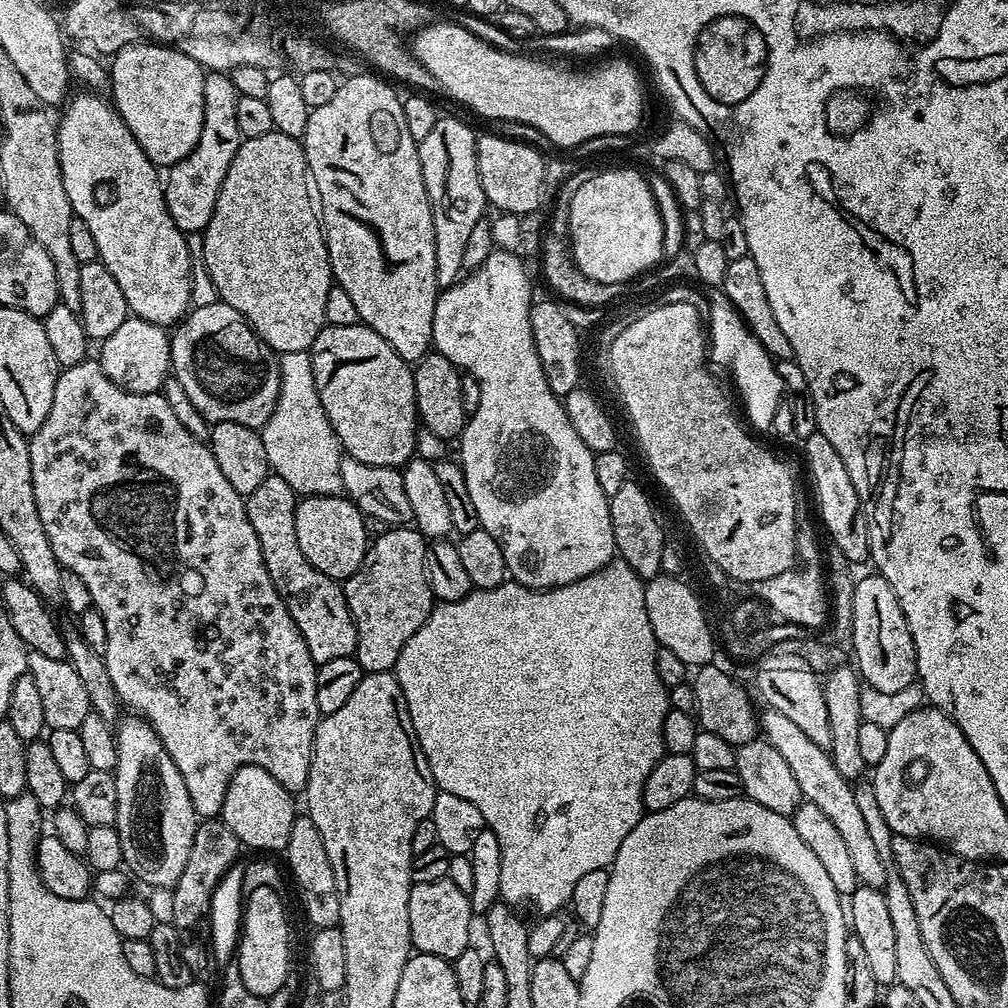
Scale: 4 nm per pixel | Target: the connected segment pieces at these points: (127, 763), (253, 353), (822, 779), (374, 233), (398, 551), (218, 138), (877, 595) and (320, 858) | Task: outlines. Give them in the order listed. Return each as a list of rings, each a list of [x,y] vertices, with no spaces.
[[[135,714],[125,715],[119,721],[115,734],[118,762],[114,775],[118,786],[118,814],[114,827],[118,830],[118,838],[122,838],[124,864],[127,871],[142,883],[152,888],[171,889],[182,874],[182,866],[186,866],[186,858],[190,858],[190,846],[198,827],[198,817],[190,802],[186,782],[182,782],[178,766],[174,766],[166,746],[162,746],[158,734],[147,720]]]
[[[228,304],[192,308],[171,333],[171,375],[182,382],[182,390],[204,416],[215,422],[238,422],[254,429],[263,428],[280,393],[280,362],[248,325],[248,321]]]
[[[765,707],[763,711],[758,716],[759,731],[762,733],[763,739],[768,740],[770,746],[774,746],[774,750],[778,750],[778,754],[782,754],[786,766],[790,766],[790,771],[794,773],[794,779],[798,781],[798,790],[801,797],[807,803],[818,806],[818,810],[824,811],[826,818],[830,818],[830,823],[840,831],[841,837],[846,841],[850,859],[854,865],[854,874],[858,874],[860,884],[883,889],[890,871],[889,865],[878,854],[878,849],[874,846],[874,837],[870,835],[870,830],[866,827],[866,821],[862,819],[862,810],[858,807],[858,801],[854,798],[854,787],[847,778],[842,774],[838,774],[838,766],[834,766],[832,753],[828,749],[810,742],[810,738],[806,738],[806,733],[794,721],[786,718],[786,714],[778,714],[778,710],[770,707]]]
[[[361,74],[349,76],[337,87],[334,99],[326,102],[326,106],[318,106],[308,113],[306,130],[302,137],[304,145],[304,157],[308,163],[308,174],[314,185],[315,195],[318,197],[318,215],[322,221],[324,241],[328,247],[328,257],[332,267],[332,279],[354,302],[358,309],[360,323],[367,324],[374,329],[403,360],[418,362],[427,356],[432,343],[432,327],[434,326],[434,306],[438,295],[436,282],[436,259],[434,258],[434,218],[432,207],[428,201],[428,191],[422,178],[420,169],[420,149],[418,141],[410,138],[410,130],[406,127],[406,114],[401,97],[396,97],[396,92],[391,88],[393,85],[387,79],[379,75]]]
[[[392,526],[386,534],[382,534],[382,538],[369,543],[362,566],[358,566],[349,580],[343,581],[344,596],[354,621],[354,655],[365,673],[392,672],[398,662],[398,654],[402,654],[402,646],[410,642],[410,634],[414,634],[414,630],[418,630],[418,626],[422,626],[432,613],[434,597],[428,581],[427,559],[426,538],[421,532],[412,526]]]
[[[212,70],[204,77],[202,98],[204,99],[204,117],[202,118],[202,134],[198,138],[198,146],[182,162],[171,165],[162,180],[164,205],[174,218],[178,230],[185,234],[200,234],[210,222],[210,214],[214,214],[214,202],[218,202],[218,190],[222,190],[222,182],[226,182],[226,170],[230,170],[230,162],[234,162],[234,154],[238,154],[242,139],[238,130],[238,90],[234,86],[231,75],[224,70]]]
[[[878,574],[871,575],[856,580],[852,595],[854,664],[867,687],[894,694],[917,683],[914,638],[910,634],[906,614],[902,614],[902,606],[898,606],[894,590],[890,590],[890,582]]]
[[[307,814],[297,815],[294,826],[290,826],[287,856],[292,880],[296,883],[296,892],[300,895],[300,904],[304,907],[304,916],[312,923],[311,927],[313,929],[337,927],[340,923],[340,895],[336,889],[334,866],[330,866],[322,834],[318,834],[318,826],[314,826],[314,822]]]

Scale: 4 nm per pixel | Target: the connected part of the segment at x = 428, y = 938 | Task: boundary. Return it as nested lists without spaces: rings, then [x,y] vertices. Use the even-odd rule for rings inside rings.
[[[445,878],[438,882],[413,884],[410,890],[410,938],[416,952],[434,954],[449,962],[456,960],[458,954],[462,954],[462,950],[466,950],[473,943],[472,919],[474,913],[469,893],[458,890],[458,886],[454,886],[452,880]]]

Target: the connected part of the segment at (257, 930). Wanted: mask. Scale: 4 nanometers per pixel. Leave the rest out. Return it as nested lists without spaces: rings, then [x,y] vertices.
[[[257,884],[255,890],[247,893],[246,899],[243,901],[243,923],[239,935],[238,963],[242,982],[246,982],[246,990],[250,990],[250,994],[259,996],[274,994],[274,990],[283,988],[289,983],[288,961],[292,958],[292,952],[288,949],[288,916],[284,913],[284,904],[274,889],[275,887],[267,884]]]

